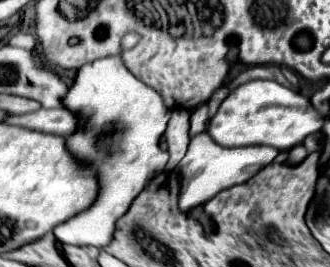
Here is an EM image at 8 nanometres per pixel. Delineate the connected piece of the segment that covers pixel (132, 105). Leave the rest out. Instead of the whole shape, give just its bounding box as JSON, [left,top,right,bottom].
[53,56,171,248]

